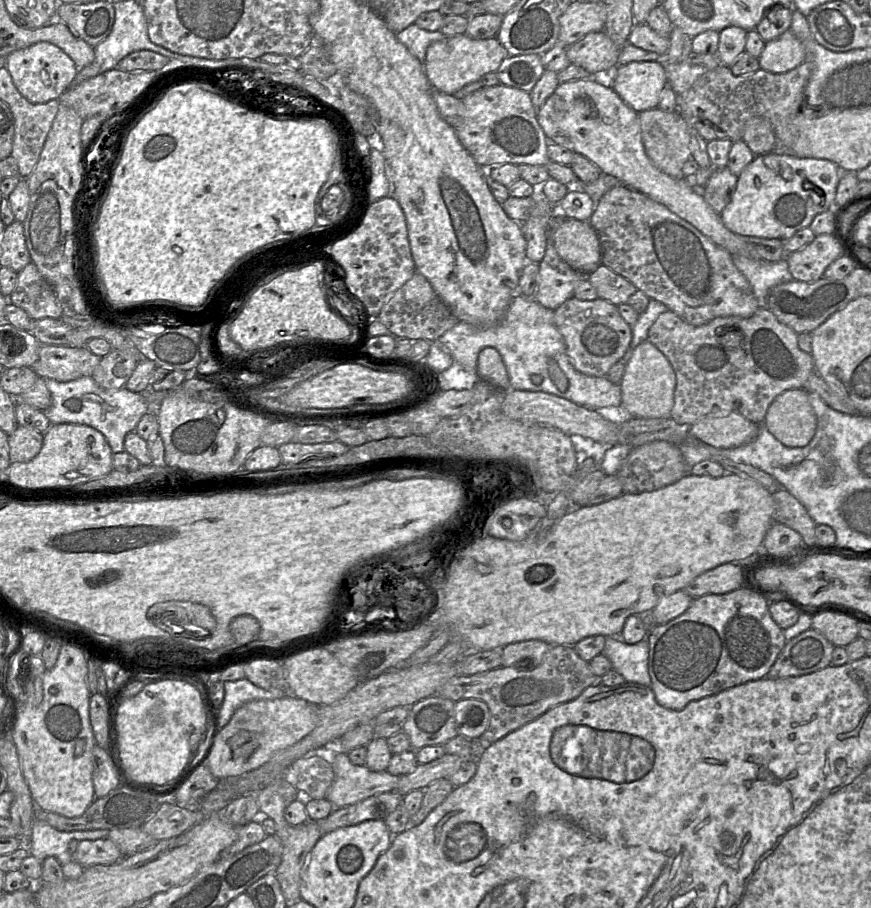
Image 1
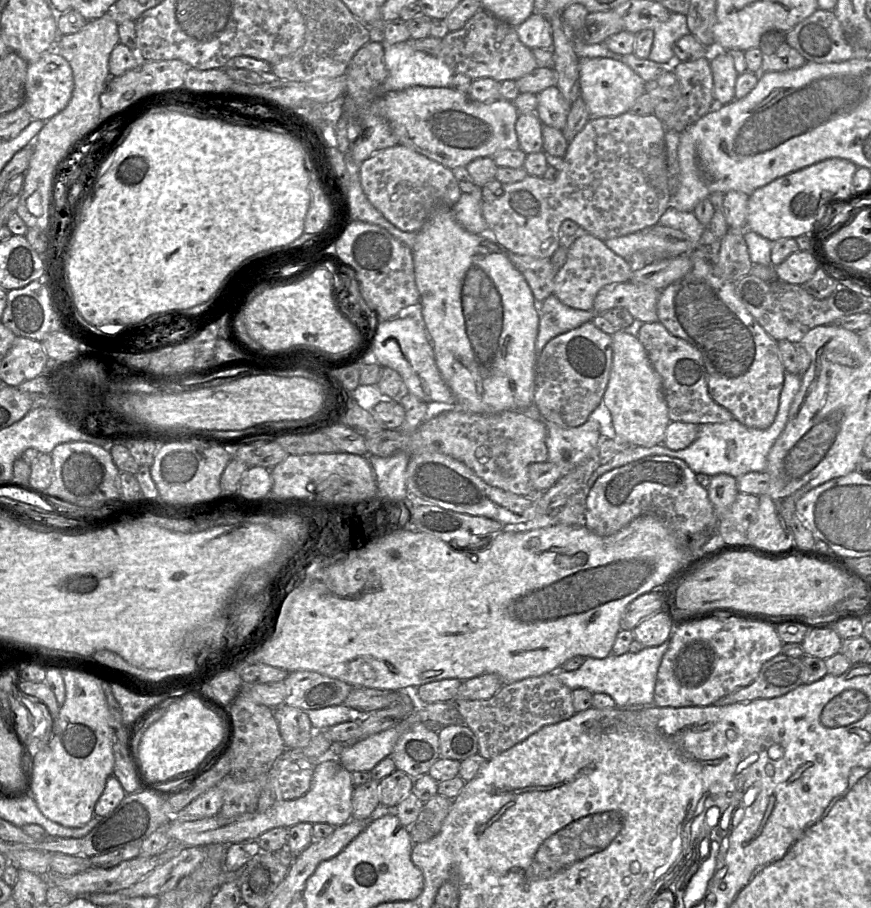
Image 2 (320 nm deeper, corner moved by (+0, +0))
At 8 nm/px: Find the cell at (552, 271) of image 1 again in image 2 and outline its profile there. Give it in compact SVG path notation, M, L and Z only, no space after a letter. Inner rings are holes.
M580 232L570 239L567 260L554 278L553 295L568 307L592 310L595 296L600 289L612 283L629 281L633 272L629 262L615 254L604 241L591 234Z

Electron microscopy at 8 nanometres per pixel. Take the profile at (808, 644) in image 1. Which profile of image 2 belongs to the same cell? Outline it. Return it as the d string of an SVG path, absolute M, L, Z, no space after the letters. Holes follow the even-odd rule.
M780 653L764 663L751 684L721 697L713 704L729 705L758 698L774 698L801 684L804 684L804 665L801 658Z

